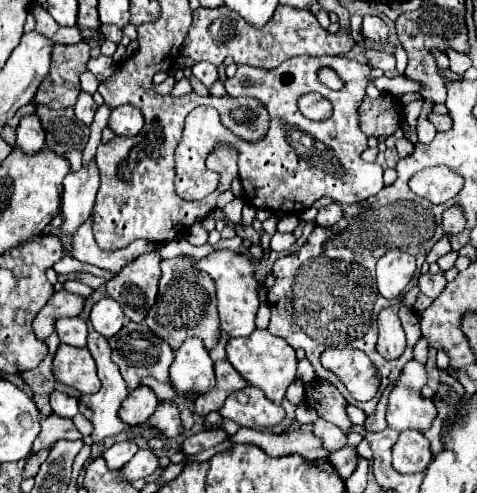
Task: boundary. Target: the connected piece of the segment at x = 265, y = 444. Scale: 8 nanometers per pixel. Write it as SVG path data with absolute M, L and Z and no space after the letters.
M239 429L235 435L229 437L233 443L247 443L263 449L267 455L279 457L289 453L301 453L305 459L323 459L327 457L327 451L323 449L321 441L313 433L301 433L301 431L287 431L287 433L271 433L271 431L249 431Z

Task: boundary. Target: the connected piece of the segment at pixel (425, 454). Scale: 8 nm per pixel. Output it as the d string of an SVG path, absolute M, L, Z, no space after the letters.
M403 431L393 447L393 467L399 473L425 473L431 463L429 441L421 431Z

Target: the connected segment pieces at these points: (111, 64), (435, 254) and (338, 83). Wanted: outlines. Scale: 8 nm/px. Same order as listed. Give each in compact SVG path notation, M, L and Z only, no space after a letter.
M101 55L101 57L97 57L97 59L89 59L87 69L89 69L99 81L105 81L105 79L111 75L111 71L115 71L115 61L113 61L111 57Z
M444 237L433 246L433 249L431 249L429 255L427 255L427 262L429 264L435 263L440 257L451 250L452 248L450 245L446 245L446 238Z
M321 67L317 77L319 77L319 83L323 83L329 89L335 89L335 91L343 89L343 79L331 67Z

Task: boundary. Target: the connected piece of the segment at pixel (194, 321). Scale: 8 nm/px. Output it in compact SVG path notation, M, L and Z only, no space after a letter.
M175 257L161 261L161 281L159 281L159 295L151 311L147 313L145 321L147 327L167 341L171 349L179 349L179 345L187 337L199 337L203 345L211 351L221 339L221 325L219 313L215 305L215 281L207 277L207 273L199 273L195 265L191 265L193 257Z

